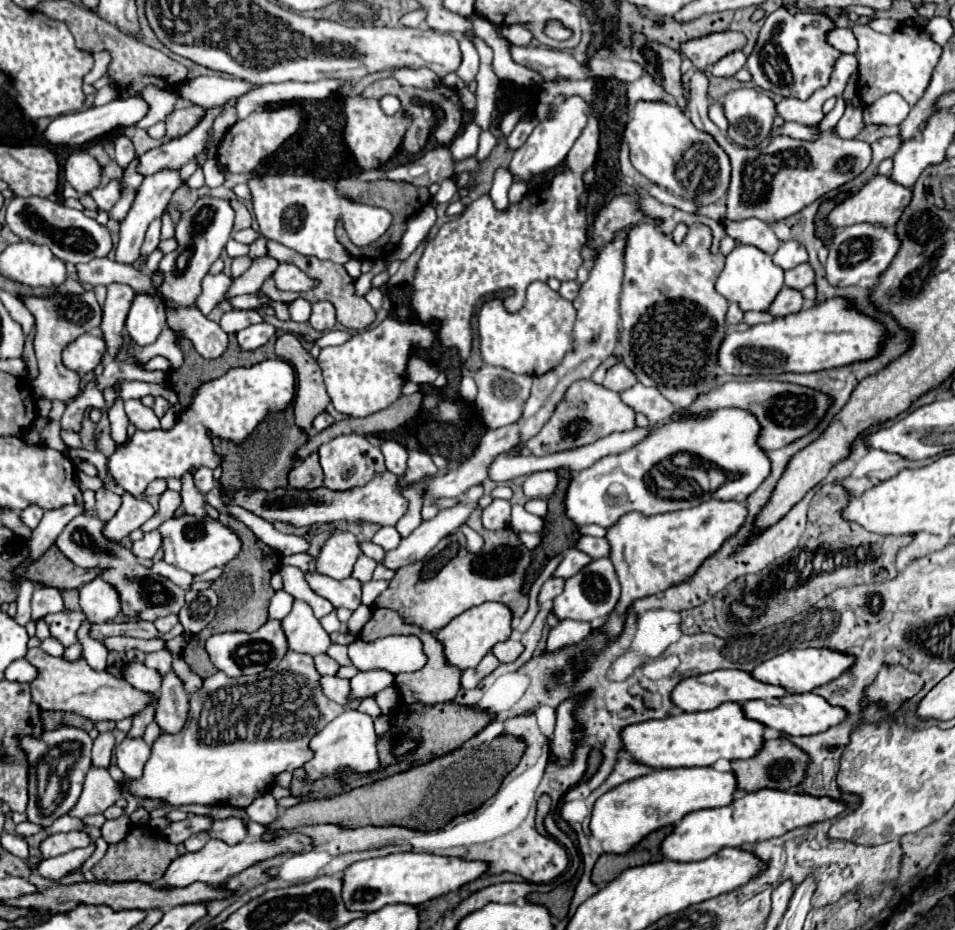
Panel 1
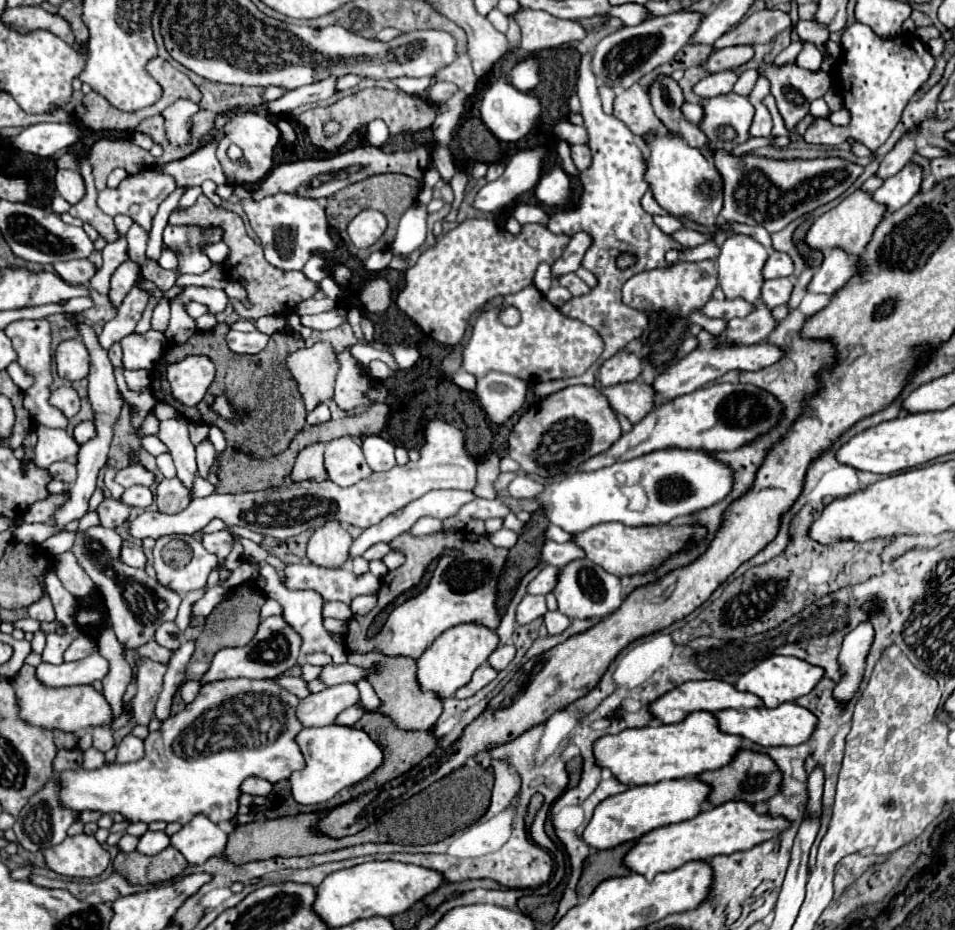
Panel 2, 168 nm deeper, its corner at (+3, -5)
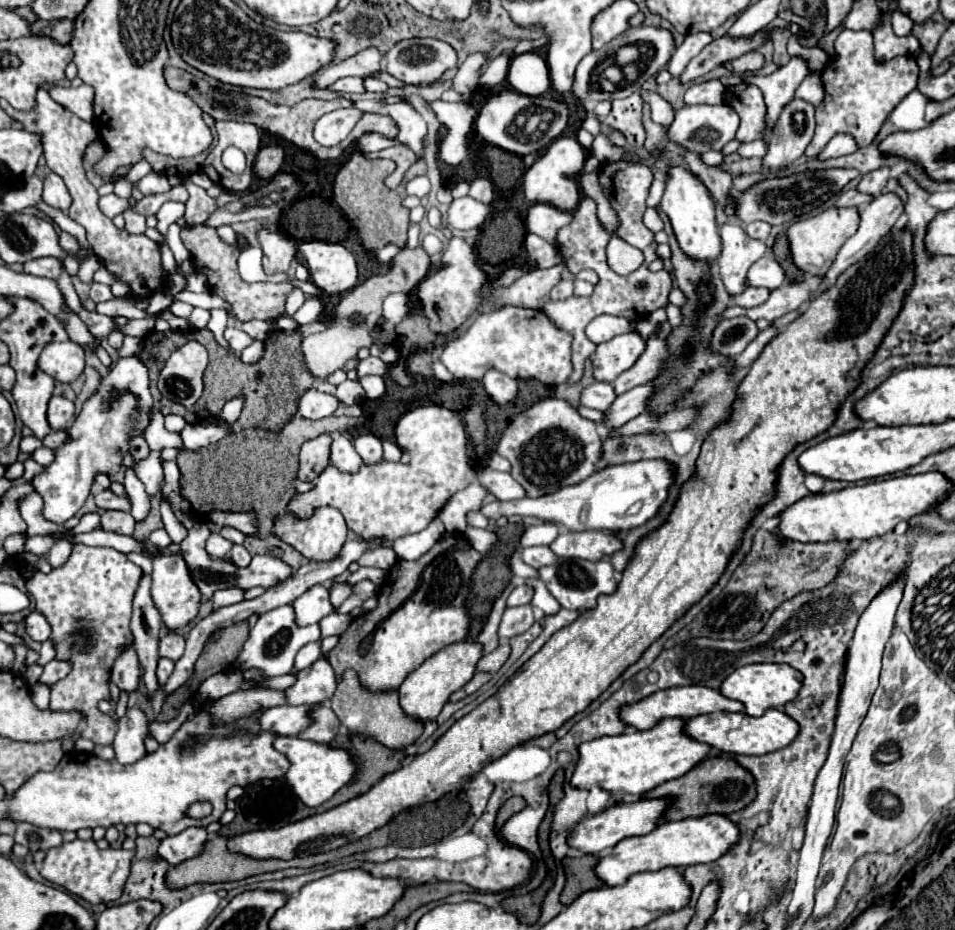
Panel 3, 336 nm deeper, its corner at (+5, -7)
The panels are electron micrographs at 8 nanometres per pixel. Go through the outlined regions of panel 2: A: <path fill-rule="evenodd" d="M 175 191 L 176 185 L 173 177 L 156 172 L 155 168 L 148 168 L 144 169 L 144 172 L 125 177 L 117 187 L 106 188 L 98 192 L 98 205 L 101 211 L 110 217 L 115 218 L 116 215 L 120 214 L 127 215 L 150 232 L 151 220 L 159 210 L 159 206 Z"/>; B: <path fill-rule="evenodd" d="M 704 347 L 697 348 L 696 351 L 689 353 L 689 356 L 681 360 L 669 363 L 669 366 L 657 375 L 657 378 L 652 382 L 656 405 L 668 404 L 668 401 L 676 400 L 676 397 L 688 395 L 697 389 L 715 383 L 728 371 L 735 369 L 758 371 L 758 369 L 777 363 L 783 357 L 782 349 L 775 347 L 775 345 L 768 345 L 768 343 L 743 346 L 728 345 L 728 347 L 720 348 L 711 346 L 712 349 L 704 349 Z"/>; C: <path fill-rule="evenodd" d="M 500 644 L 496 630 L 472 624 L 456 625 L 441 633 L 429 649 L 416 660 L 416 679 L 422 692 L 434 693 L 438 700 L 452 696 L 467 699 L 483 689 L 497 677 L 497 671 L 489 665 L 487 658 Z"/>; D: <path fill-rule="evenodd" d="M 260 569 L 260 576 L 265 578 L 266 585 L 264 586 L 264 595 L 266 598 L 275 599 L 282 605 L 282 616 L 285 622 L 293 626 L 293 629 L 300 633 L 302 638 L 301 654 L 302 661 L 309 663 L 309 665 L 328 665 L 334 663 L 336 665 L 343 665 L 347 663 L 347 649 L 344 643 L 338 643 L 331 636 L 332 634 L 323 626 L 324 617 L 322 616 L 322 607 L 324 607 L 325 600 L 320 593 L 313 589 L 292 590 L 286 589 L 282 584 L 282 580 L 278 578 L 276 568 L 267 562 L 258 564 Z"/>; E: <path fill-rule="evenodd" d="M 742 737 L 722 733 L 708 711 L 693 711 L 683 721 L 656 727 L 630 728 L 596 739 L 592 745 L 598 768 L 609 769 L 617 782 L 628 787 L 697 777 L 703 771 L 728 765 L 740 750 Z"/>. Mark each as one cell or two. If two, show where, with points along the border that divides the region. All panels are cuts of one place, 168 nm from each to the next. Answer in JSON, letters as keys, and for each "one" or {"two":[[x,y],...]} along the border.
{"A":"one","B":"one","C":{"two":[[485,662],[472,673],[471,678],[454,695]]},"D":{"two":[[303,657],[308,652],[321,651],[332,661]]},"E":"one"}

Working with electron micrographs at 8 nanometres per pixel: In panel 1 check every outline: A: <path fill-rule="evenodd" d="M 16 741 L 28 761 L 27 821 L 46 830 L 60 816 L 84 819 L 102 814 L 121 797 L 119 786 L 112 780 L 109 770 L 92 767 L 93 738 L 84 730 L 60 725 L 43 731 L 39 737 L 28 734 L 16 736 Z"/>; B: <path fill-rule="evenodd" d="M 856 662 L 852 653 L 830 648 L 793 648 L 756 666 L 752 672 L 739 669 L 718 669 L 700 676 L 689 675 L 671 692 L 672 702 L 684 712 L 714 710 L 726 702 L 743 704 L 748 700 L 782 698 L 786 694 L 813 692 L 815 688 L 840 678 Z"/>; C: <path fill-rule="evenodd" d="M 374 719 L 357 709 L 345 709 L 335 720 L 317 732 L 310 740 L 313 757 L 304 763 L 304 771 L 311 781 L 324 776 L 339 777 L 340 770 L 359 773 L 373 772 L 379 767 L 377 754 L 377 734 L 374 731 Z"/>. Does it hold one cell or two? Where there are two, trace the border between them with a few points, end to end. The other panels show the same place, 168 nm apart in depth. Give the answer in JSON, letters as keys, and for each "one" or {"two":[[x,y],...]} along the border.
{"A":{"two":[[91,766],[85,773],[79,796],[67,814]]},"B":{"two":[[751,672],[757,679],[766,683],[781,685],[789,692]]},"C":"one"}

